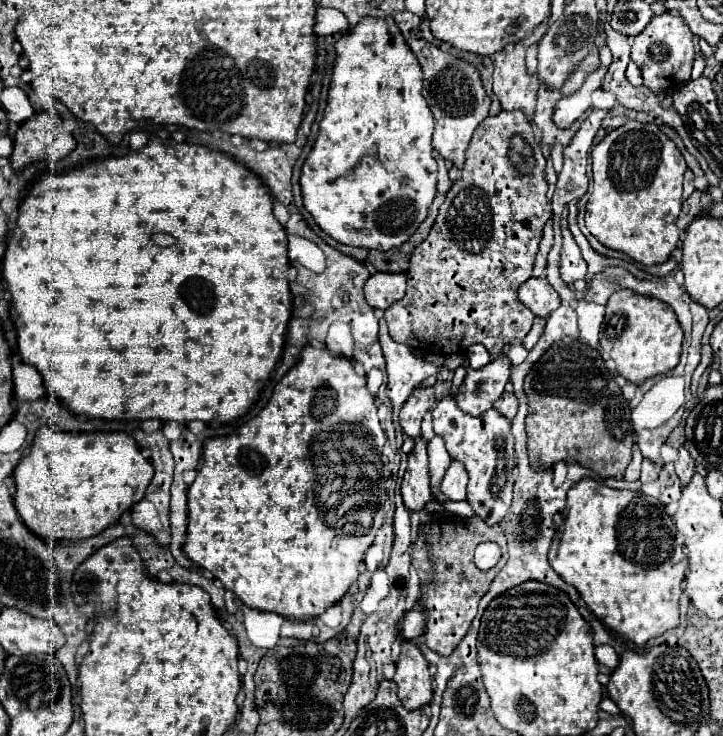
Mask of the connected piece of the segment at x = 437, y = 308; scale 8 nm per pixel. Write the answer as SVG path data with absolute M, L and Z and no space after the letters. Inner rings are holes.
M500 111L496 117L486 117L478 125L466 149L464 169L446 193L446 201L440 207L430 235L410 255L404 299L384 311L384 319L394 341L406 343L424 353L438 351L440 355L464 353L470 345L482 343L492 357L498 357L504 345L524 339L532 327L534 313L518 301L518 287L532 277L532 265L542 239L542 229L552 217L552 205L546 197L548 183L544 179L544 163L542 149L534 141L532 125L522 111ZM516 135L532 147L536 161L534 169L526 175L514 167L508 155L510 139Z

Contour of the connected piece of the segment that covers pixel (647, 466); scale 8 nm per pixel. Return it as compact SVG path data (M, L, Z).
M644 459L644 461L642 461L640 481L642 481L642 483L650 483L650 481L654 481L654 479L658 479L658 471L656 471L656 467L654 467L654 463L652 463L650 459Z

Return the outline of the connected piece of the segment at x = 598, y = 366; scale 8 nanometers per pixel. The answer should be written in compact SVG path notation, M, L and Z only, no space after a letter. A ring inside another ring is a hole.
M566 341L562 345L552 345L526 375L524 391L528 397L528 415L526 415L528 457L534 471L552 469L558 461L574 461L582 467L592 469L602 479L624 473L624 469L632 461L632 447L634 447L630 407L620 387L616 385L614 377L604 367L604 359L600 359L600 355L594 349L582 345L580 341Z

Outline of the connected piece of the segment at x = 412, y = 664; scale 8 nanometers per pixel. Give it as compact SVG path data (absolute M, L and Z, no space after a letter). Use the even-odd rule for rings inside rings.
M412 641L402 643L394 681L398 685L398 699L408 711L420 709L432 701L432 677L428 665L430 663Z

